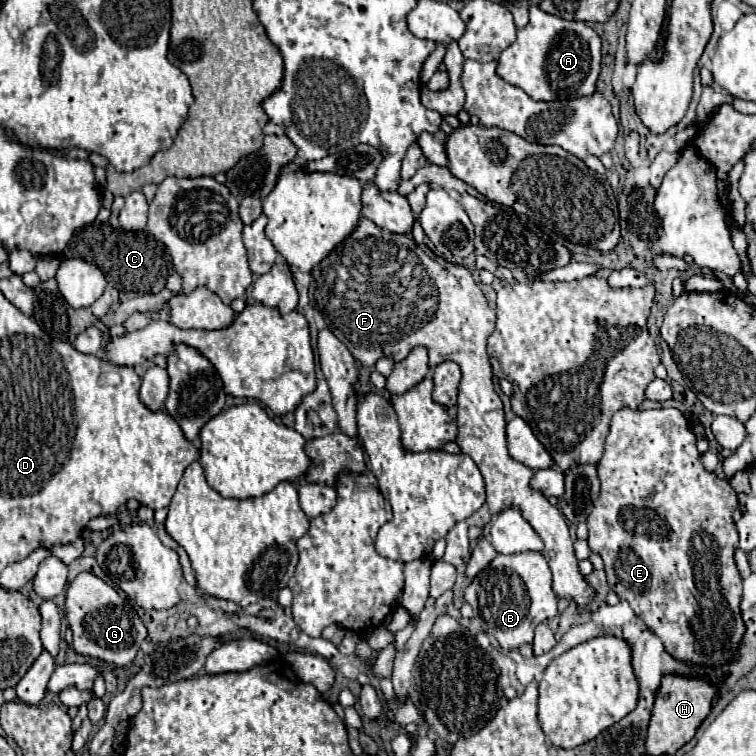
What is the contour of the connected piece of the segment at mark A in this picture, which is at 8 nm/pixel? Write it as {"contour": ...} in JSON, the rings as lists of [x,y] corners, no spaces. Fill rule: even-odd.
{"contour":[[[538,6],[530,8],[530,22],[518,30],[516,42],[510,44],[498,60],[498,76],[508,84],[522,88],[532,100],[552,102],[552,100],[572,100],[574,96],[592,96],[596,90],[596,80],[600,74],[600,36],[584,22],[568,22],[558,16],[542,12]]]}

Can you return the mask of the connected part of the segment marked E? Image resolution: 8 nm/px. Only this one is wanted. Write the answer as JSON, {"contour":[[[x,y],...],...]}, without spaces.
{"contour":[[[622,408],[614,414],[610,432],[606,436],[604,454],[598,462],[598,478],[602,482],[602,490],[598,500],[594,502],[594,510],[588,516],[588,546],[592,552],[600,554],[604,560],[604,572],[608,578],[608,584],[614,588],[614,592],[626,600],[632,610],[644,618],[648,628],[660,636],[666,650],[680,660],[688,660],[692,664],[700,666],[714,666],[718,662],[728,662],[734,658],[736,648],[744,634],[744,622],[740,616],[740,598],[742,598],[742,578],[734,562],[734,544],[738,542],[738,532],[732,520],[732,512],[738,508],[738,494],[730,488],[730,484],[724,478],[718,478],[716,474],[708,474],[700,462],[700,452],[696,450],[696,436],[688,424],[688,420],[676,410],[676,408],[662,408],[662,410],[630,410]]]}

